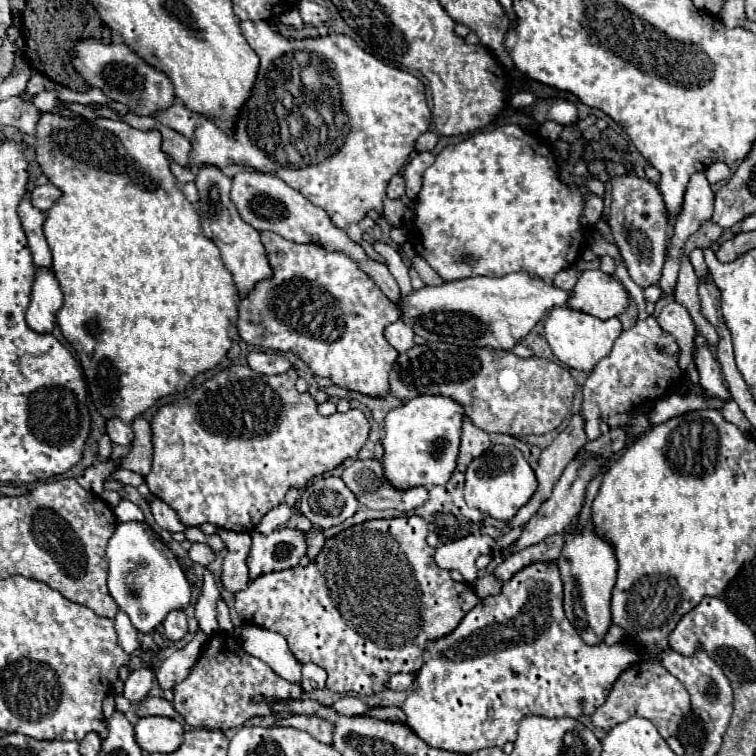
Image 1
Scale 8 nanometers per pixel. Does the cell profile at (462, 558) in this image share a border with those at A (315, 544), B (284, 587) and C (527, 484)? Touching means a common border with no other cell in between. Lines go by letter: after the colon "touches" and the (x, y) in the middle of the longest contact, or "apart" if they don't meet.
A: apart
B: touches (438, 564)
C: apart

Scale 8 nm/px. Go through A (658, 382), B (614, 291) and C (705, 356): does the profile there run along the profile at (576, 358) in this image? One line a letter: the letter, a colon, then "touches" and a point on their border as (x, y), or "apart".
A: touches (609, 354)
B: touches (592, 314)
C: apart

